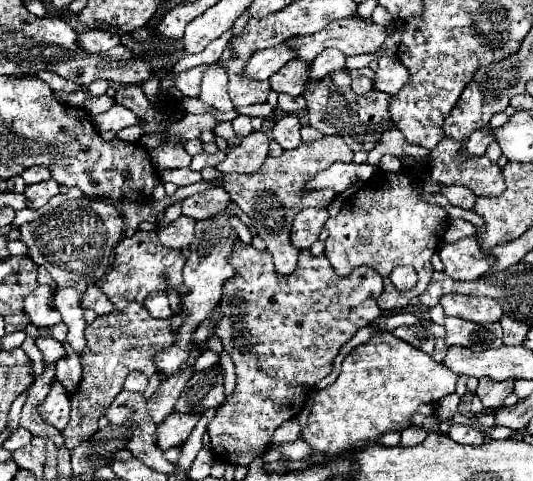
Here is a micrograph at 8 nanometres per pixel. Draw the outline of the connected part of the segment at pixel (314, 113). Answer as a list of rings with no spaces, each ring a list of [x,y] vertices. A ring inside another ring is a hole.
[[[342,68],[334,74],[336,78],[332,80],[332,72],[320,80],[320,84],[314,90],[306,90],[304,98],[308,102],[308,118],[310,118],[310,126],[320,130],[322,134],[340,134],[346,144],[358,152],[370,152],[378,138],[384,134],[384,130],[388,128],[388,124],[392,124],[390,120],[390,112],[388,112],[388,100],[390,96],[384,92],[368,92],[366,96],[358,96],[350,90],[350,76],[348,70]]]

